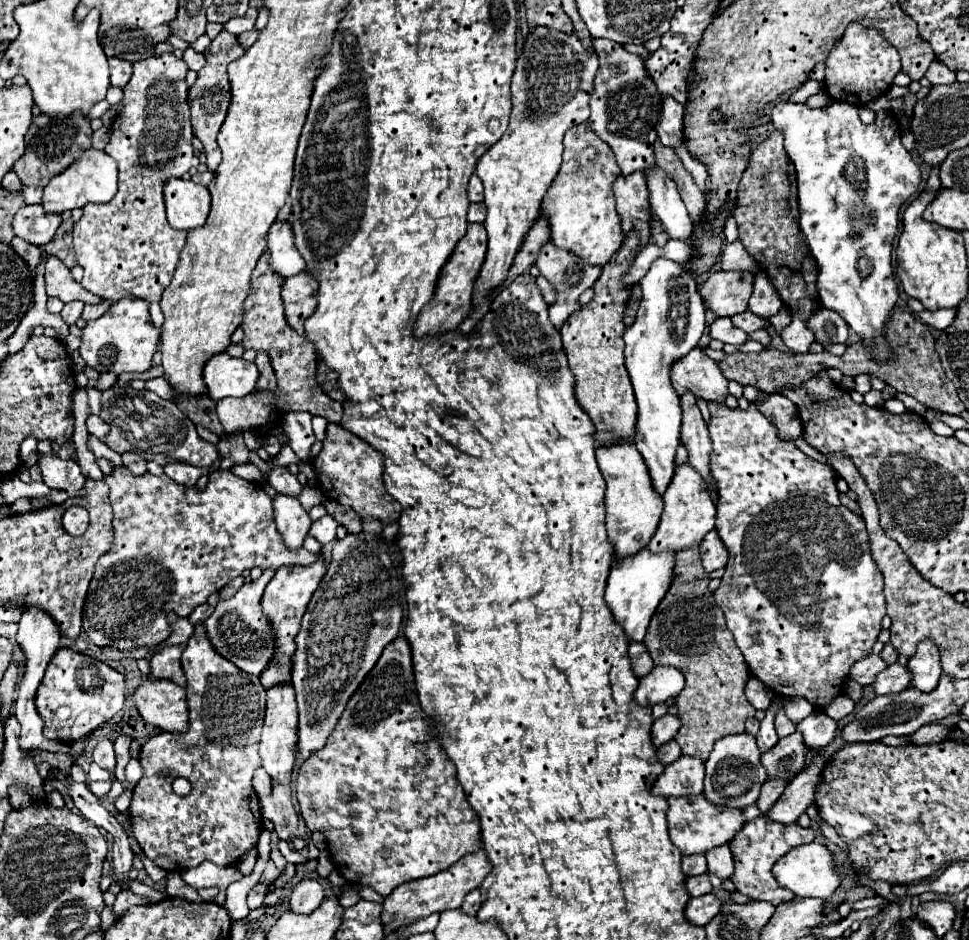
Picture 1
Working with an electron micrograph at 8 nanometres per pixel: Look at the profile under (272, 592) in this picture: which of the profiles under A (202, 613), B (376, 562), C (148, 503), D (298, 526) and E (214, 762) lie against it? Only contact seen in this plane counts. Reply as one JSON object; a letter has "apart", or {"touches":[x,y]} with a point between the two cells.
{"A":"apart","B":{"touches":[300,626]},"C":{"touches":[298,565]},"D":"apart","E":{"touches":[260,683]}}

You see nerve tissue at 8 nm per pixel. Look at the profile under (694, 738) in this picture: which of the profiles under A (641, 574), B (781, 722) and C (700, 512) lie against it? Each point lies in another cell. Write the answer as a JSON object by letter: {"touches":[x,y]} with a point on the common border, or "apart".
{"A":{"touches":[661,598]},"B":"apart","C":{"touches":[686,549]}}

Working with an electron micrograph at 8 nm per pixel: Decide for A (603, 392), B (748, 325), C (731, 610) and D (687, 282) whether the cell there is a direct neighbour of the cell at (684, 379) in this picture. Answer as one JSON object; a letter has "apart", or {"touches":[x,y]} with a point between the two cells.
{"A":"apart","B":"apart","C":{"touches":[716,401]},"D":{"touches":[669,370]}}

